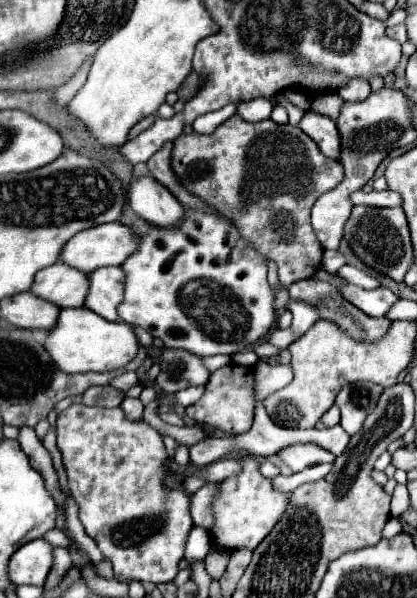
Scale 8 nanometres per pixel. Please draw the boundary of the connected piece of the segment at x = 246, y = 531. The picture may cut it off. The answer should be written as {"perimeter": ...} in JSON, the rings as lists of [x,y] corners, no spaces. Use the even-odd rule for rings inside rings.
{"perimeter":[[[242,452],[236,460],[242,464],[242,472],[222,480],[218,486],[218,494],[212,502],[214,524],[208,530],[208,534],[210,544],[222,552],[232,552],[238,548],[254,550],[264,540],[264,536],[268,536],[268,532],[276,526],[280,516],[286,512],[288,500],[292,496],[290,492],[274,490],[272,480],[260,474],[260,462],[250,454]]]}

